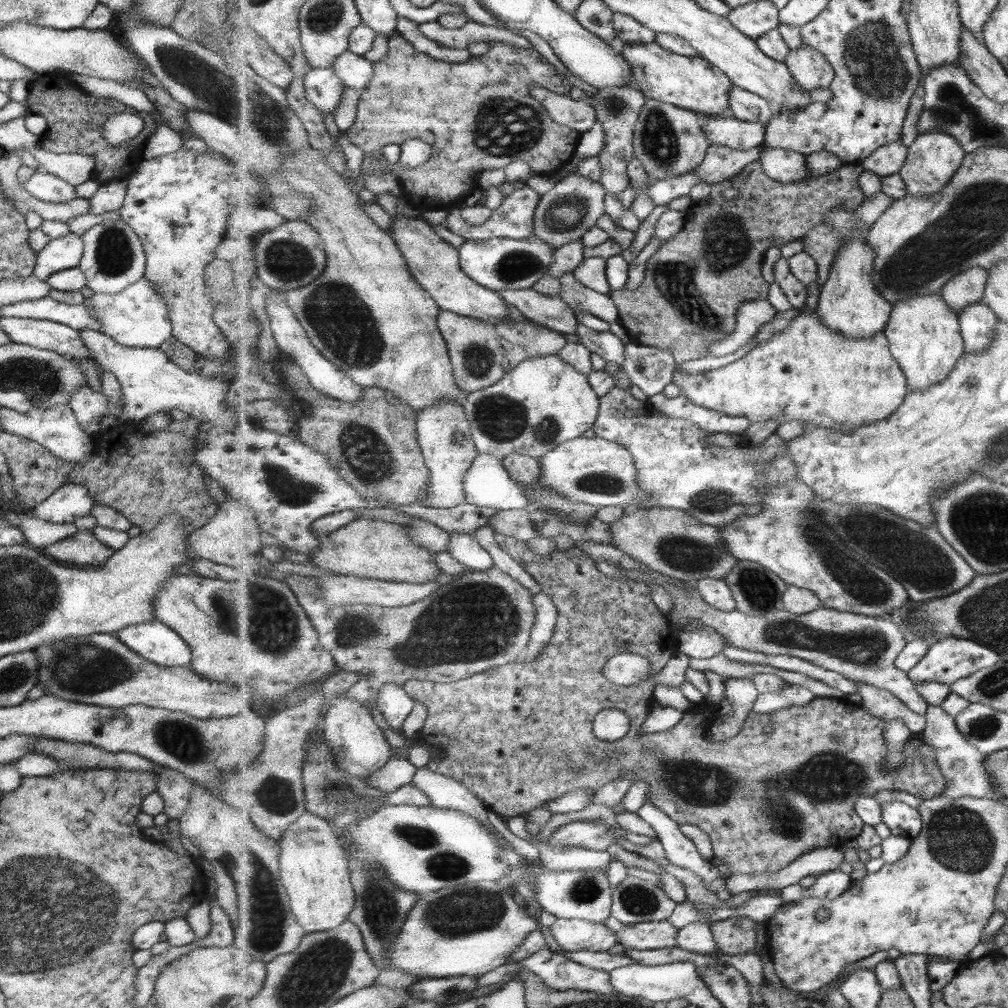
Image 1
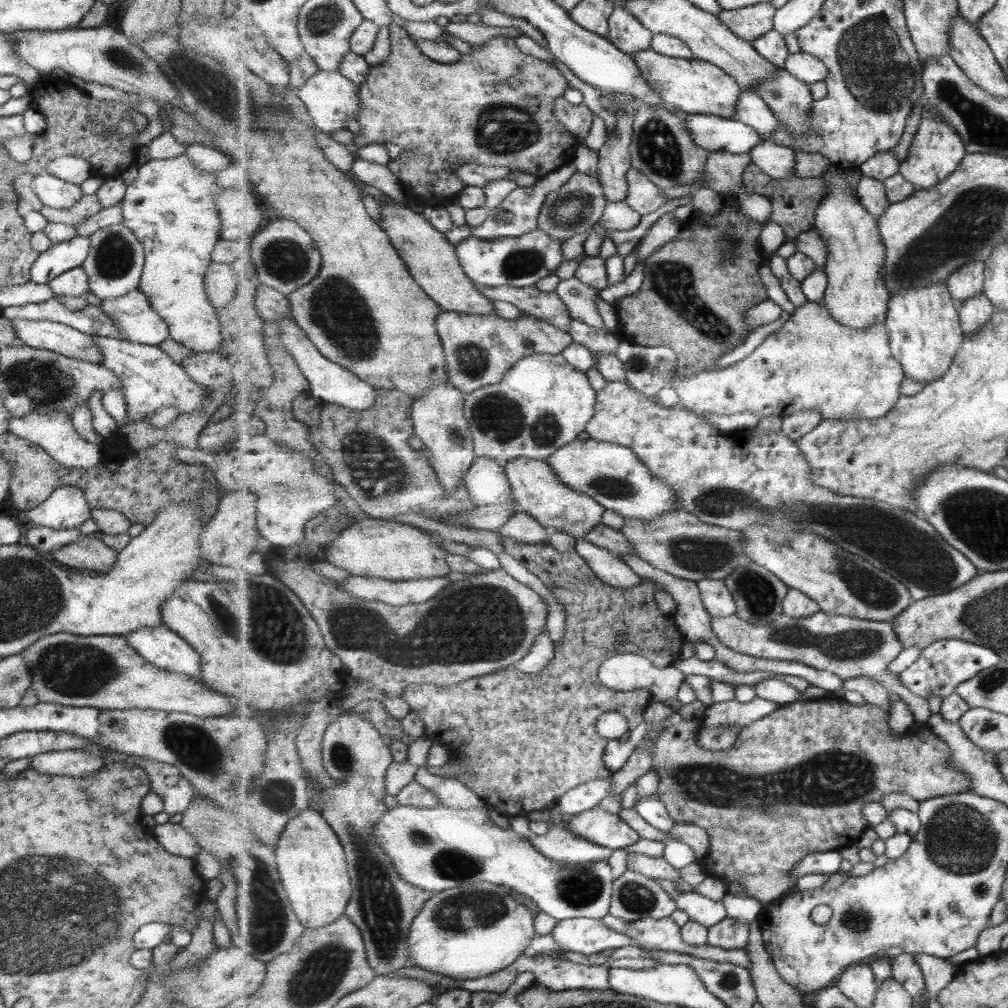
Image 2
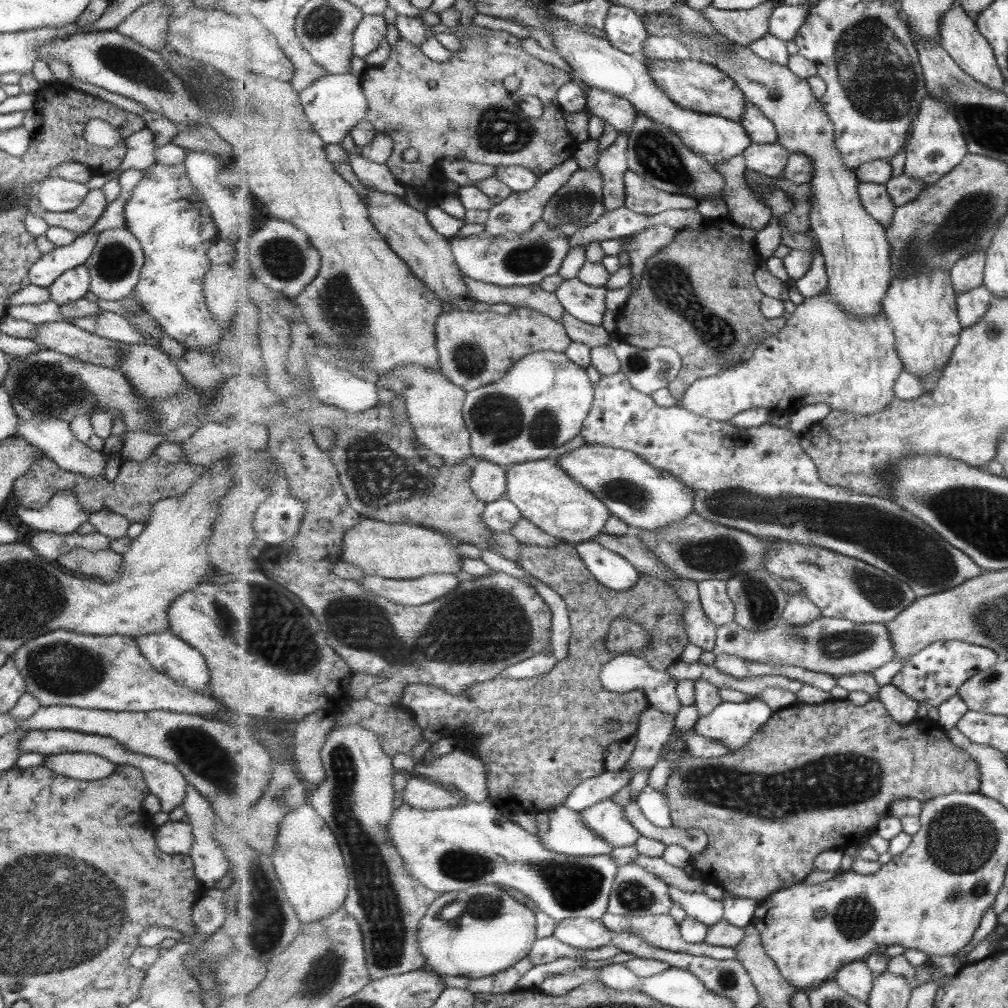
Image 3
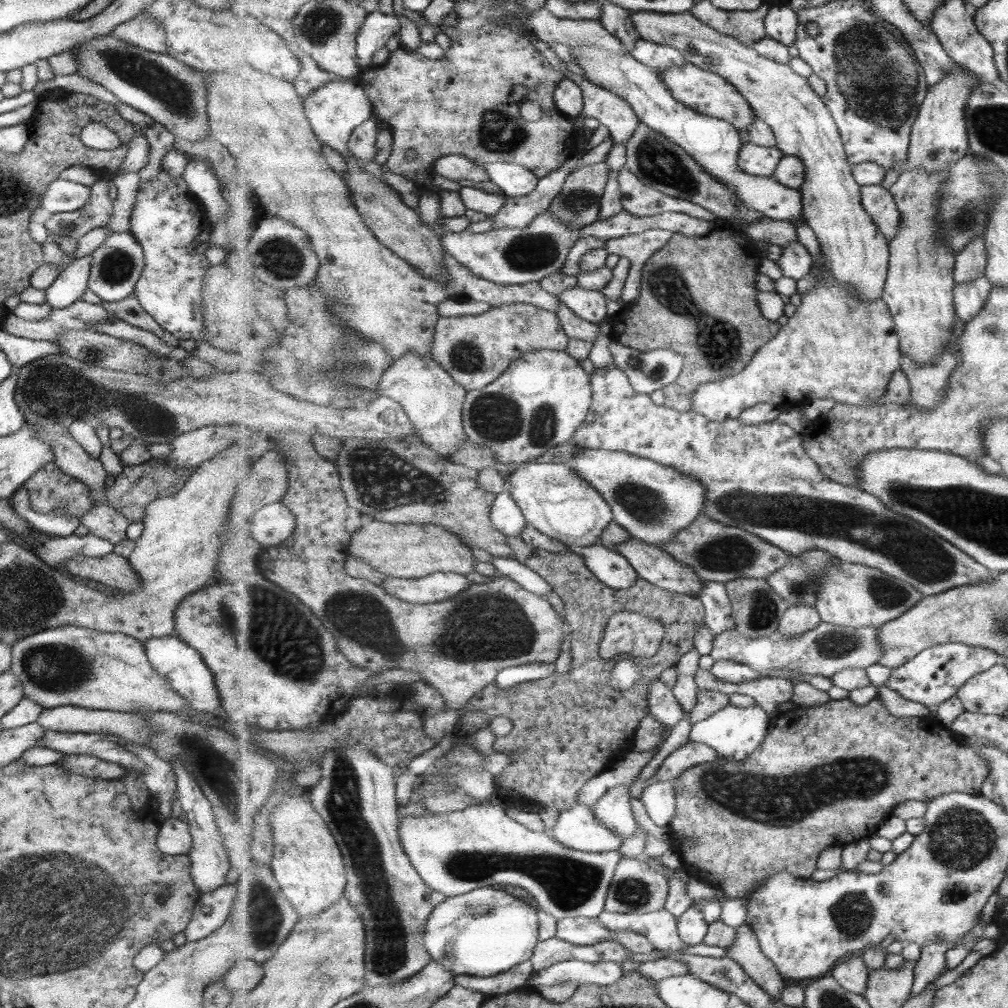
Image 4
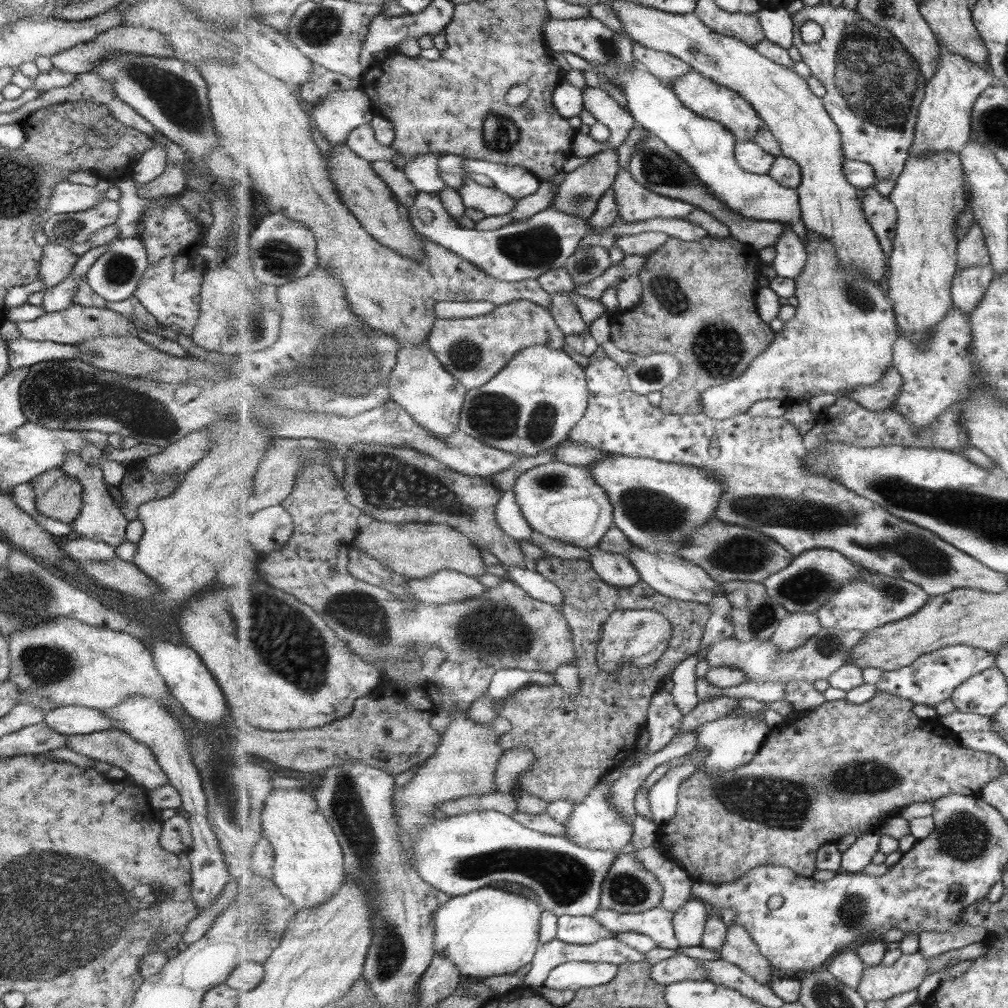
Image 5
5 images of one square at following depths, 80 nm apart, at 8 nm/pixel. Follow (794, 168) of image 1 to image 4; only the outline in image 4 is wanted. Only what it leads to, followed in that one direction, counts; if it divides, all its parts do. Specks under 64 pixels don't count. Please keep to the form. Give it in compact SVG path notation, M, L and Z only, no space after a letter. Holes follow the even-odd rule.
M746 140L744 148L740 150L738 162L740 167L749 174L772 177L785 154L776 146L759 146Z

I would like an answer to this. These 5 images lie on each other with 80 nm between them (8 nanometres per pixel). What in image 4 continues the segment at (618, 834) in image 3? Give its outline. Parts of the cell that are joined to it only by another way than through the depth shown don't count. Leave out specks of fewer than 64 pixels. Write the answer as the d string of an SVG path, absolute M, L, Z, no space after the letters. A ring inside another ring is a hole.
M621 785L611 790L593 806L595 818L607 828L617 832L623 840L635 836L638 824L633 818L631 785Z

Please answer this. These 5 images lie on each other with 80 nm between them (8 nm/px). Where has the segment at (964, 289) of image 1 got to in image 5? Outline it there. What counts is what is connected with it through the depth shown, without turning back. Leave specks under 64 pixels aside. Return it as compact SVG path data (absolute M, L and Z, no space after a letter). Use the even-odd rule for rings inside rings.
M980 223L971 225L968 234L958 241L958 258L958 268L961 270L992 264L992 254Z

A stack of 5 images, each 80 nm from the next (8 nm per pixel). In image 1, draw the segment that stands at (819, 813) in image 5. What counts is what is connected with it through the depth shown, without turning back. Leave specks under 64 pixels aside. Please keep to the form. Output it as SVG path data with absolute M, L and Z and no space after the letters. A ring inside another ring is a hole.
M495 531L495 538L499 546L505 550L505 552L508 552L516 562L522 564L527 569L527 572L535 577L535 580L542 586L542 591L546 592L556 605L558 610L558 623L556 624L555 632L553 633L549 646L545 648L540 658L536 658L535 660L526 660L525 662L519 662L517 660L505 666L498 666L498 668L482 672L481 674L474 674L469 678L464 678L457 682L431 682L414 678L406 682L403 687L414 701L424 702L428 706L429 714L427 715L424 727L418 733L418 739L427 744L430 748L430 752L433 754L433 759L436 756L436 752L441 752L439 754L439 759L435 759L437 760L438 767L429 768L429 770L435 770L435 772L439 772L462 782L485 803L489 810L494 811L503 821L507 822L511 818L524 816L529 811L539 809L544 802L561 798L564 794L572 793L574 790L599 790L599 788L603 788L603 786L609 784L609 782L613 782L613 780L627 775L633 780L633 783L640 780L649 783L650 795L648 801L651 801L657 808L661 808L661 810L665 811L665 814L667 814L669 818L681 825L695 825L705 832L708 837L712 839L711 843L714 849L714 857L721 859L721 862L726 862L729 869L733 871L733 875L757 875L779 872L803 854L809 853L814 849L838 846L844 847L847 842L856 839L866 826L864 820L860 818L855 810L855 804L862 796L873 796L873 794L877 794L880 790L893 789L905 790L919 798L930 799L943 794L946 786L948 786L948 780L944 777L940 769L936 750L931 743L925 741L925 738L920 749L914 745L911 739L907 741L905 750L902 752L906 756L904 765L896 771L886 771L884 760L886 760L886 756L889 752L884 737L884 726L886 722L877 715L874 715L871 711L868 711L865 707L851 704L847 699L815 697L805 706L788 706L773 714L763 714L761 712L752 711L746 718L745 726L739 731L739 734L733 738L726 738L725 740L709 740L706 737L706 734L710 731L710 726L718 723L719 714L716 714L716 710L718 709L717 704L713 705L704 700L701 704L697 703L689 713L685 712L682 721L673 728L659 732L646 732L643 726L644 722L648 720L652 706L656 702L654 690L657 687L655 680L658 676L658 672L661 672L661 670L668 665L668 662L672 660L674 654L679 651L678 638L676 638L678 636L678 631L675 626L672 626L670 620L659 611L659 608L655 606L655 602L651 600L651 590L649 590L649 586L645 585L645 583L634 581L633 579L609 578L606 574L603 574L597 566L597 576L579 575L589 572L589 568L591 568L591 572L593 572L593 562L596 562L592 556L589 556L589 554L579 547L573 547L567 551L555 551L550 557L540 557L528 542L523 542L521 539L501 534L497 531ZM623 653L639 655L645 664L645 671L642 674L644 675L644 679L633 686L619 686L604 675L604 666L607 664L607 661L616 654ZM607 709L622 710L631 718L630 731L625 738L622 738L618 742L601 740L597 738L597 735L594 733L594 720L597 714ZM770 722L774 724L774 731L767 734L766 726Z

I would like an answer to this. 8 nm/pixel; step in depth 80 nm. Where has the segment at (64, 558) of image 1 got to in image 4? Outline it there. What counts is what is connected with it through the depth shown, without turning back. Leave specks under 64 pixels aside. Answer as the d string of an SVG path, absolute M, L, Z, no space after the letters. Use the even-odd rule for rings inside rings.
M110 552L101 558L74 556L67 560L67 570L81 579L88 578L117 590L137 588L138 576L128 560Z

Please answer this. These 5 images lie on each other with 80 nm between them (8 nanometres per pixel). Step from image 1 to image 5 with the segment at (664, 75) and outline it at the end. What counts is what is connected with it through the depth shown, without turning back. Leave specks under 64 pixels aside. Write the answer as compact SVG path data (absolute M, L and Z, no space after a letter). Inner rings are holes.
M695 69L680 76L674 82L673 90L676 91L685 106L703 118L712 118L717 122L722 122L738 141L753 141L757 133L761 131L761 127L765 126L761 115L748 99L743 98L736 90L717 84L712 78L705 78L704 74Z

